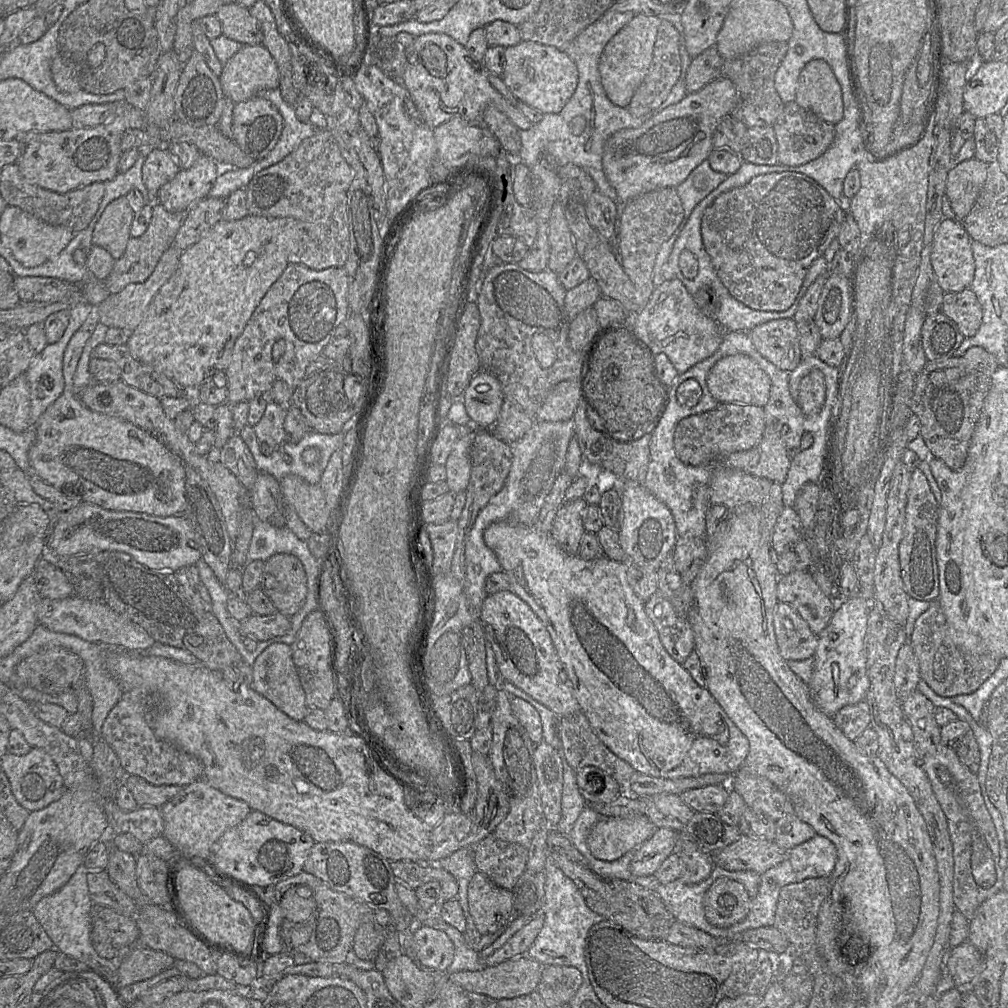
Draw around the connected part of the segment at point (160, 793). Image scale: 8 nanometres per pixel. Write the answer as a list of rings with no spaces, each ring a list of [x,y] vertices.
[[[130,775],[124,785],[132,793],[138,807],[157,807],[174,798],[185,786],[178,785],[153,785],[145,779]]]

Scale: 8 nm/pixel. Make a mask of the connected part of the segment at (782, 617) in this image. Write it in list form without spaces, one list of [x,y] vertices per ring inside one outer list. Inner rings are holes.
[[[778,602],[774,613],[774,631],[784,660],[804,660],[814,656],[817,635],[789,604]]]

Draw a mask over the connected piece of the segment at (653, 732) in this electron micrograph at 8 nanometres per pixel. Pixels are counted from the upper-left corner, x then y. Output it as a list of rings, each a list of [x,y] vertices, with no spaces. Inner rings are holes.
[[[503,520],[492,523],[483,534],[486,545],[495,553],[502,571],[510,581],[510,591],[525,601],[550,633],[558,656],[566,670],[573,688],[573,695],[580,705],[580,711],[587,717],[593,731],[616,756],[629,763],[637,772],[663,779],[679,779],[718,773],[728,776],[743,766],[749,754],[749,741],[740,729],[730,720],[722,707],[707,688],[700,687],[690,673],[675,661],[664,648],[657,629],[645,611],[643,602],[634,592],[627,578],[627,563],[616,562],[607,557],[584,560],[579,555],[570,555],[554,541],[551,533],[542,532],[536,527],[527,527]]]

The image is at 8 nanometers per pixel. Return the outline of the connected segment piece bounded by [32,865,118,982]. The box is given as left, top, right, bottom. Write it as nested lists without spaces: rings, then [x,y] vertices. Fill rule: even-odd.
[[[80,865],[68,882],[56,892],[43,897],[32,909],[32,913],[53,942],[58,952],[62,952],[86,965],[100,970],[110,980],[118,982],[117,962],[100,957],[90,939],[92,905],[87,885],[88,869]]]

